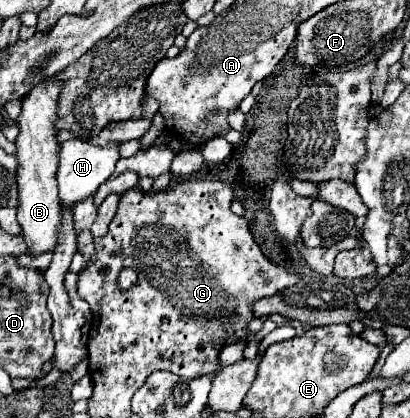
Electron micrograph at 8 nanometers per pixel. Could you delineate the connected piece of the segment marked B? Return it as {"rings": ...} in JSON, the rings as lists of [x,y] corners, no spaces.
{"rings":[[[45,79],[31,89],[31,93],[23,99],[23,111],[17,119],[19,137],[17,137],[17,185],[19,185],[19,207],[17,221],[23,229],[25,243],[31,251],[31,257],[37,257],[45,251],[53,251],[57,245],[57,229],[61,223],[61,201],[57,195],[57,157],[59,143],[55,139],[57,129],[53,121],[57,119],[57,81]]]}

